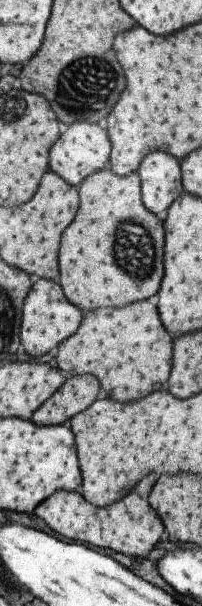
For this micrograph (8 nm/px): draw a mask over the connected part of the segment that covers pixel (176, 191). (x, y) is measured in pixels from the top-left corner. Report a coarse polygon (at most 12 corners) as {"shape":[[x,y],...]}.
{"shape":[[150,152],[136,171],[142,205],[166,211],[184,193],[179,161]]}

